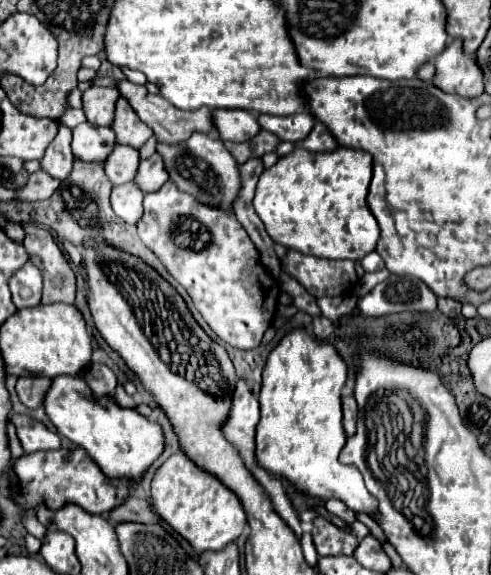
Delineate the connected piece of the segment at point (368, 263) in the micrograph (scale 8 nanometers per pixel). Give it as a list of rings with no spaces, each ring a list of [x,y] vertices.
[[[377,251],[365,255],[361,263],[363,263],[363,269],[365,269],[365,271],[377,271],[377,269],[383,269],[383,267],[385,267],[385,263],[383,263],[381,255],[377,255]]]

